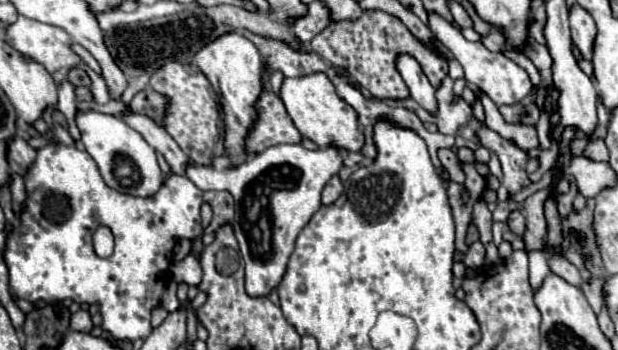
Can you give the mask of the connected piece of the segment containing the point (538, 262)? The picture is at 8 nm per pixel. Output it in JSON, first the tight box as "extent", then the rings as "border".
{"extent":[529,250,549,290],"border":[[[529,250],[529,282],[535,290],[535,286],[539,286],[539,282],[543,282],[543,274],[549,274],[549,266],[545,260],[545,252],[543,250]]]}

